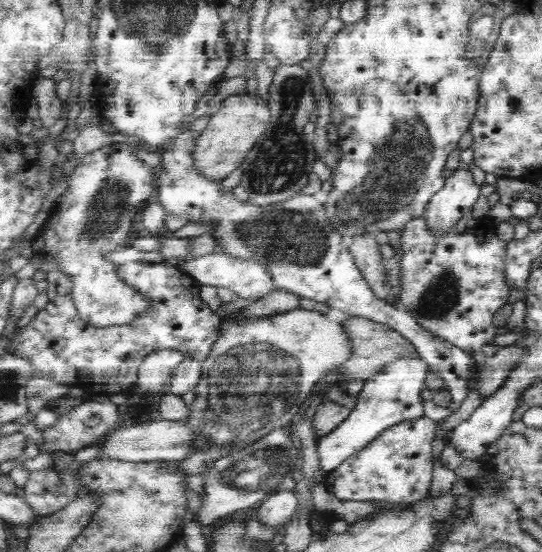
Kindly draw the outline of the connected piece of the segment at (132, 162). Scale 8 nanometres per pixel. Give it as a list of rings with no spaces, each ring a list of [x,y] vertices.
[[[113,143],[110,145],[105,145],[100,149],[93,151],[89,154],[86,154],[82,157],[74,170],[71,172],[68,179],[68,188],[65,189],[62,196],[64,199],[60,201],[60,203],[55,203],[50,212],[50,225],[46,227],[46,231],[42,231],[42,251],[38,251],[38,256],[42,257],[42,259],[48,259],[48,263],[50,265],[50,269],[58,270],[60,272],[64,272],[72,278],[72,282],[74,282],[74,287],[72,287],[72,300],[74,300],[74,304],[76,304],[76,310],[78,310],[78,316],[82,318],[82,322],[86,322],[86,324],[92,324],[92,326],[100,326],[103,328],[106,325],[110,324],[129,324],[134,317],[138,317],[138,313],[146,312],[146,309],[150,309],[151,301],[147,299],[147,297],[143,297],[138,291],[135,291],[133,287],[129,287],[126,283],[123,283],[121,279],[119,279],[117,274],[117,267],[109,260],[104,258],[106,253],[111,253],[112,251],[116,251],[122,249],[123,247],[128,247],[131,245],[131,239],[133,237],[133,232],[130,231],[130,227],[132,227],[132,219],[134,217],[134,213],[136,213],[136,209],[140,209],[140,207],[146,207],[146,203],[150,203],[152,200],[156,200],[155,197],[155,187],[154,186],[154,176],[152,176],[150,167],[145,166],[144,162],[138,160],[136,157],[137,148],[132,145],[126,145],[122,143]]]

